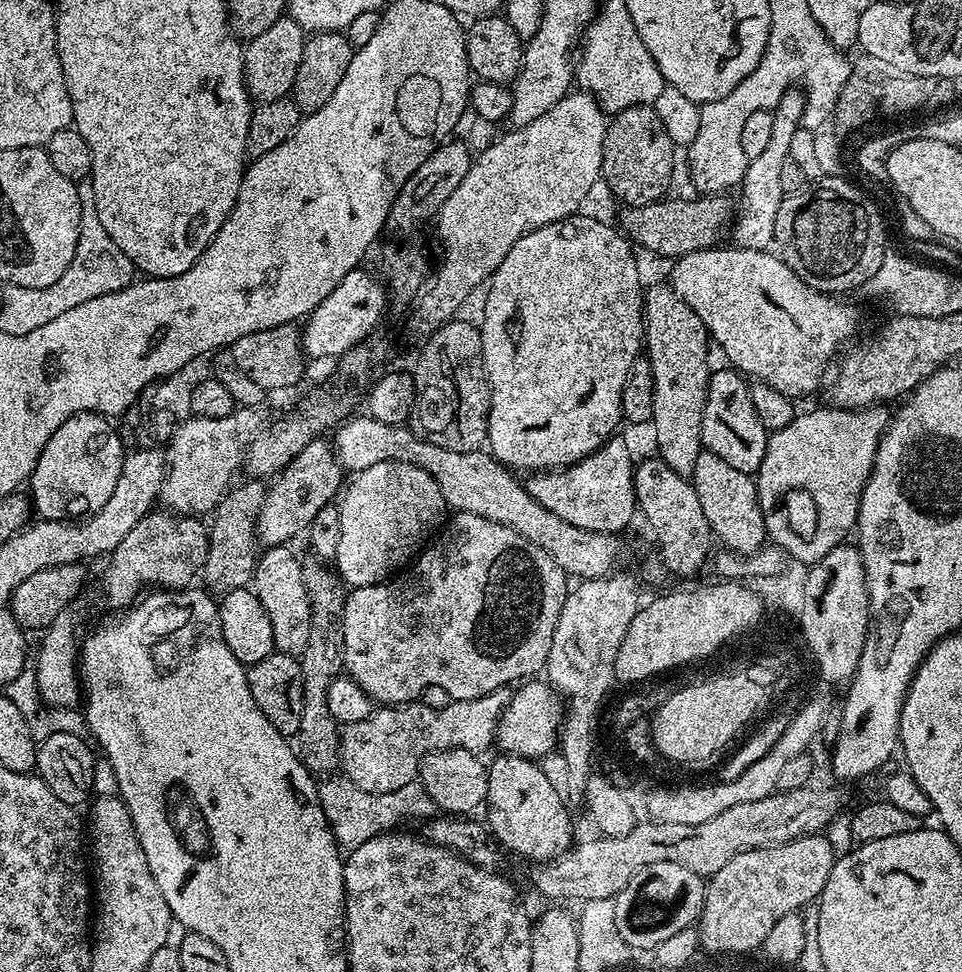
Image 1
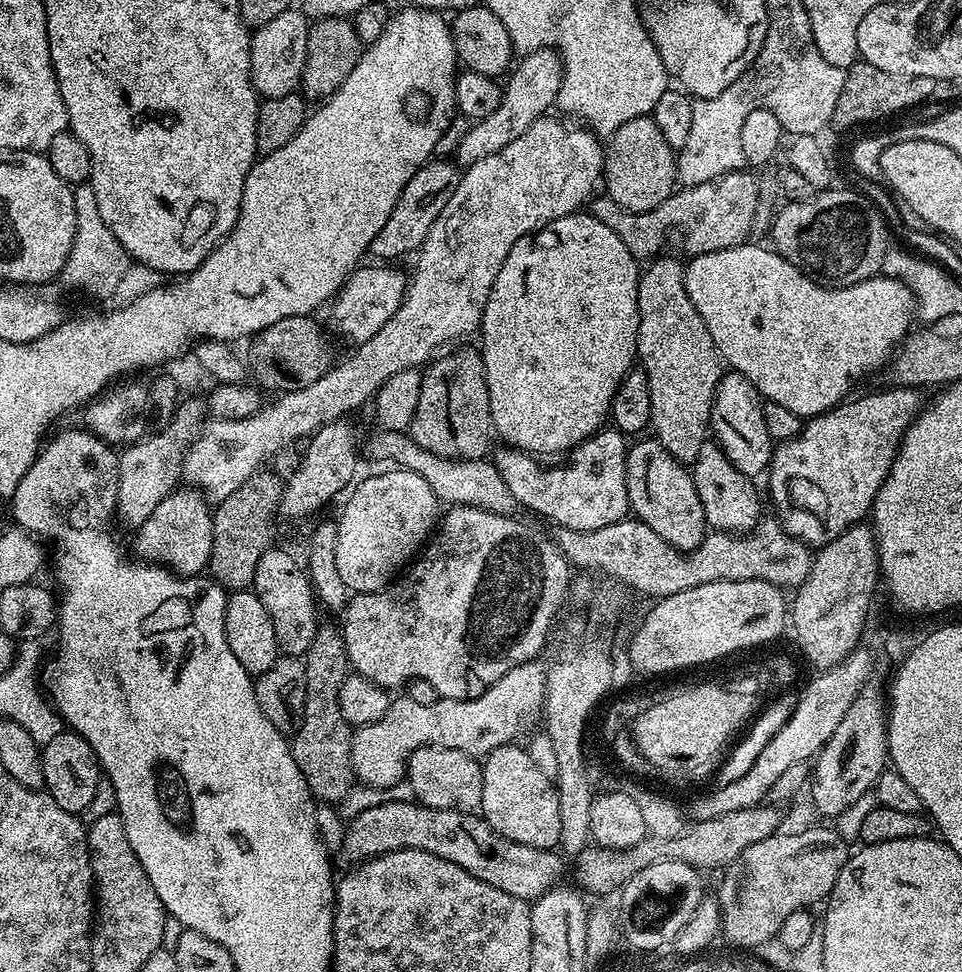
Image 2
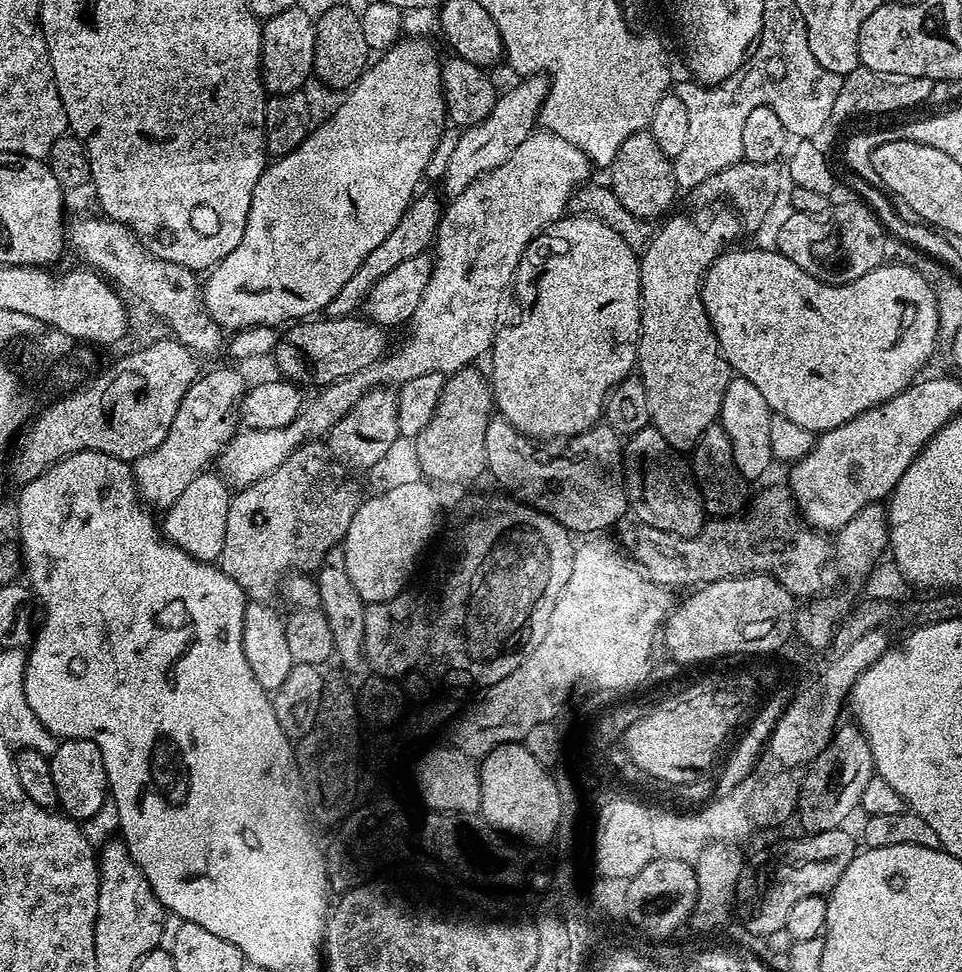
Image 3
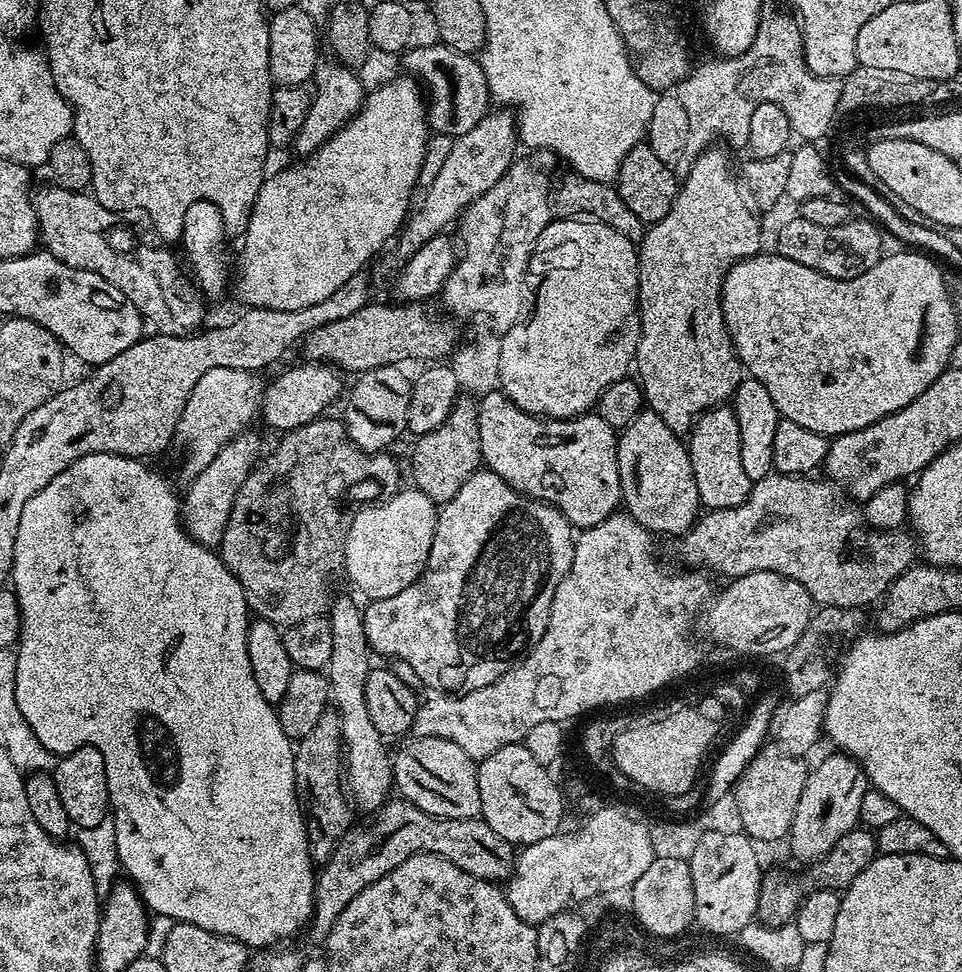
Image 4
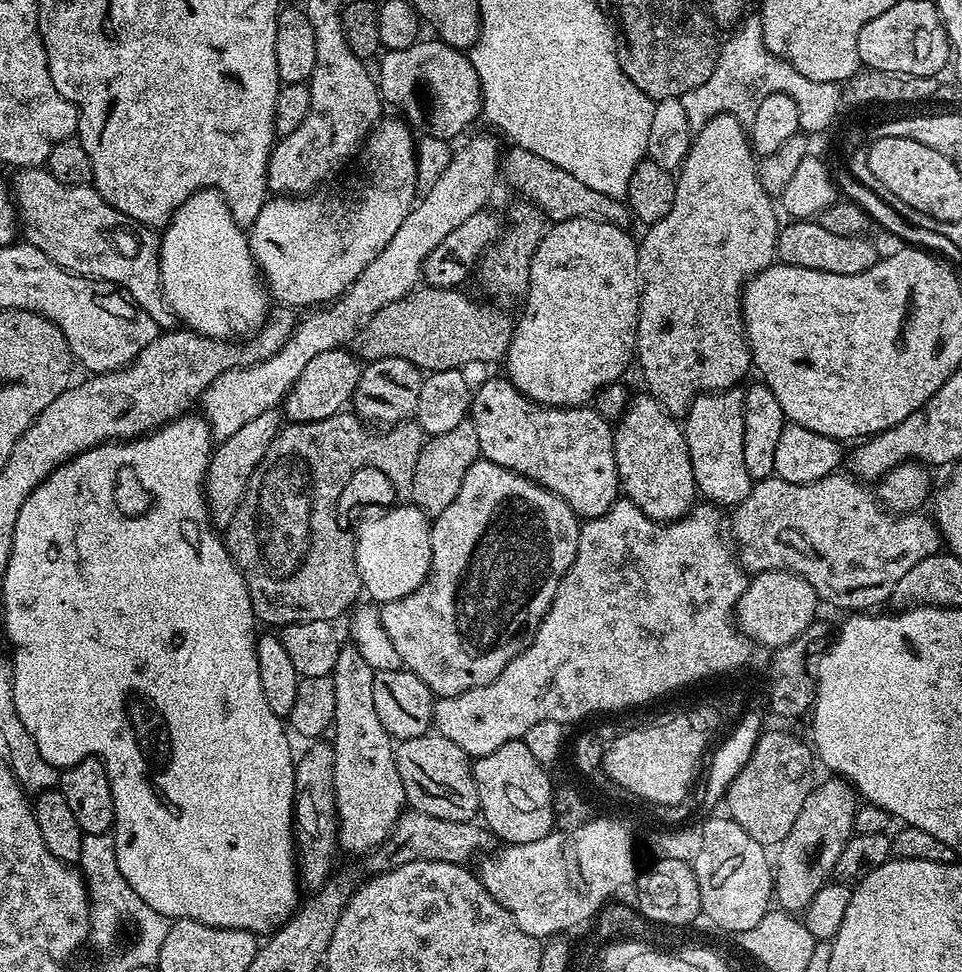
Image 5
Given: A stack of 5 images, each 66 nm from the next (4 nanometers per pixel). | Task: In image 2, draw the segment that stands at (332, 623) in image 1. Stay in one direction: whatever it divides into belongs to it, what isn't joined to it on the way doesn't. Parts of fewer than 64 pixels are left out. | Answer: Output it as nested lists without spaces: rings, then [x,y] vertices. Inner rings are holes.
[[[321,623],[314,642],[310,642],[310,650],[302,657],[302,663],[306,674],[306,710],[302,726],[290,740],[294,762],[298,762],[298,770],[302,770],[302,778],[306,778],[306,786],[313,797],[336,806],[347,798],[354,787],[350,758],[354,728],[346,722],[338,706],[338,690],[342,690],[342,682],[350,675],[341,629]]]

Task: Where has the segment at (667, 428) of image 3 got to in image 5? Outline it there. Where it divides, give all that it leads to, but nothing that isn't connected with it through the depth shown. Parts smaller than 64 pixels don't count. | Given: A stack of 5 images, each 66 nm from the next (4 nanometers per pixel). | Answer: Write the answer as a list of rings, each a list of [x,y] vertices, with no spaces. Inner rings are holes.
[[[723,112],[708,119],[693,135],[692,144],[688,147],[688,157],[678,169],[674,206],[670,206],[670,214],[666,214],[666,218],[662,218],[657,224],[647,225],[645,232],[648,233],[642,238],[639,237],[636,261],[640,271],[641,286],[635,355],[638,357],[638,364],[640,360],[640,372],[648,383],[647,391],[671,416],[683,417],[693,398],[701,396],[704,392],[724,392],[728,388],[737,387],[741,383],[740,379],[752,368],[752,352],[748,349],[748,337],[744,335],[744,322],[740,314],[740,297],[749,279],[762,269],[769,268],[777,259],[778,223],[776,224],[776,212],[772,209],[772,200],[773,197],[764,189],[764,183],[760,181],[758,160],[753,153],[745,125],[741,124],[738,117]]]

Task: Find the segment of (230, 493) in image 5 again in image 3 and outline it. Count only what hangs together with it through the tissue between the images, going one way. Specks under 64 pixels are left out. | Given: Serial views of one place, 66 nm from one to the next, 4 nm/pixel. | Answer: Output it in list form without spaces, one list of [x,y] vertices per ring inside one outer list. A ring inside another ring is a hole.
[[[205,470],[193,478],[190,486],[178,494],[176,501],[163,513],[162,536],[175,548],[181,548],[195,560],[219,561],[222,542],[226,534],[226,514],[230,488],[223,476],[212,470]]]

